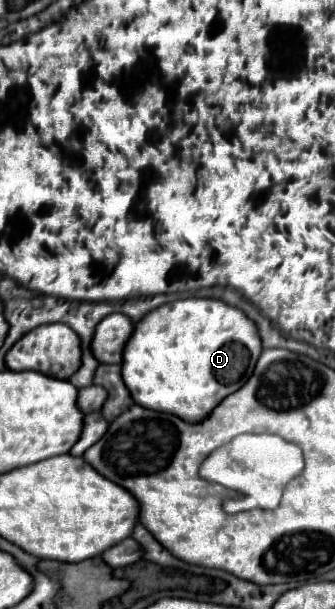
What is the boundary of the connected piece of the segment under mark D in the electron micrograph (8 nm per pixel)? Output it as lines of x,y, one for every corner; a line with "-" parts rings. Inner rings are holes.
187,298
159,306
157,310
145,314
143,320
135,322
133,334
123,348
121,370
123,382
127,390
131,390
135,404
149,410
175,414
185,422
201,422
225,396
235,392
253,374
259,354
261,340
257,328
241,310
221,300

